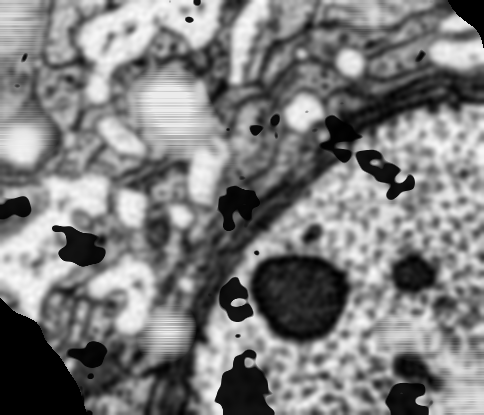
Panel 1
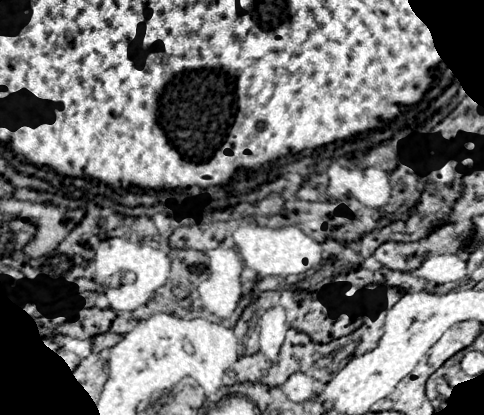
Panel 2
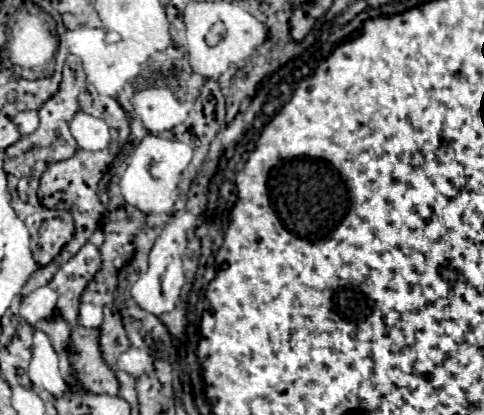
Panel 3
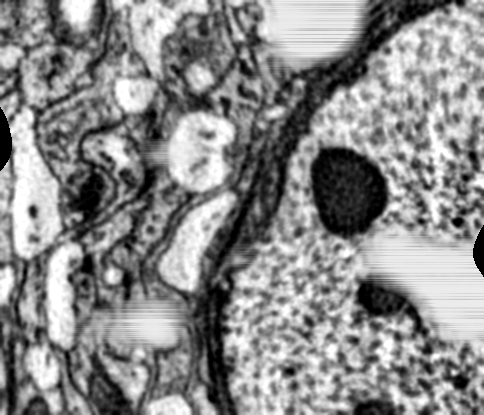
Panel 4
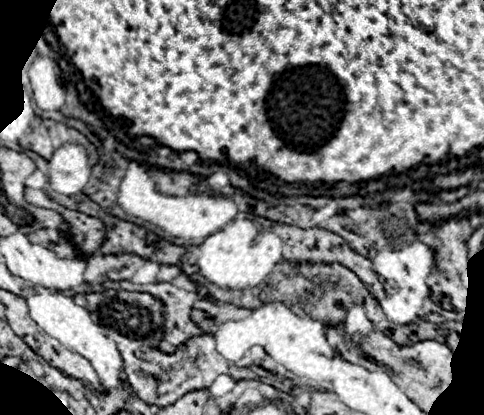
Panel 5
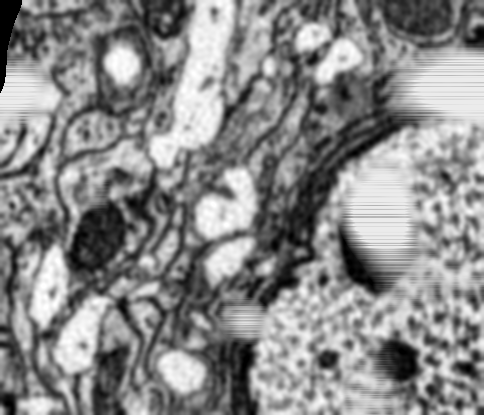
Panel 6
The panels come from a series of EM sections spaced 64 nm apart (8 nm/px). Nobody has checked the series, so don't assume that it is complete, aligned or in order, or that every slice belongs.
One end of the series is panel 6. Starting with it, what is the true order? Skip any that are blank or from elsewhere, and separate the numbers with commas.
6, 5, 4, 3, 2, 1

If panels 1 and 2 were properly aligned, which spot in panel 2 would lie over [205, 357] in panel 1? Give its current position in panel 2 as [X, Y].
[111, 178]

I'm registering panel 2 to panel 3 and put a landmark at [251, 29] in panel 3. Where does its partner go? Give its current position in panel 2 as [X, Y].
[101, 251]

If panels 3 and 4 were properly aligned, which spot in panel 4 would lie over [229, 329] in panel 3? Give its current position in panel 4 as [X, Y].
[244, 311]

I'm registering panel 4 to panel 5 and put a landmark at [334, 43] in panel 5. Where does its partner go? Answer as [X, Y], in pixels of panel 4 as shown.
[407, 210]

